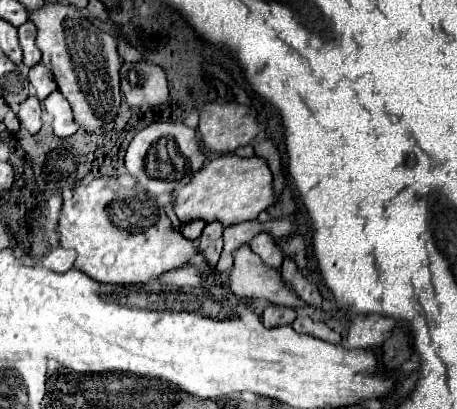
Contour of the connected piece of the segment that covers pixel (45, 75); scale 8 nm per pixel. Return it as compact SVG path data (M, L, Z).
M36 63L32 69L30 69L30 83L34 85L34 89L36 89L36 95L38 95L38 99L40 101L44 101L58 85L56 85L56 81L54 81L54 77L52 77L52 73L42 65L42 63Z

